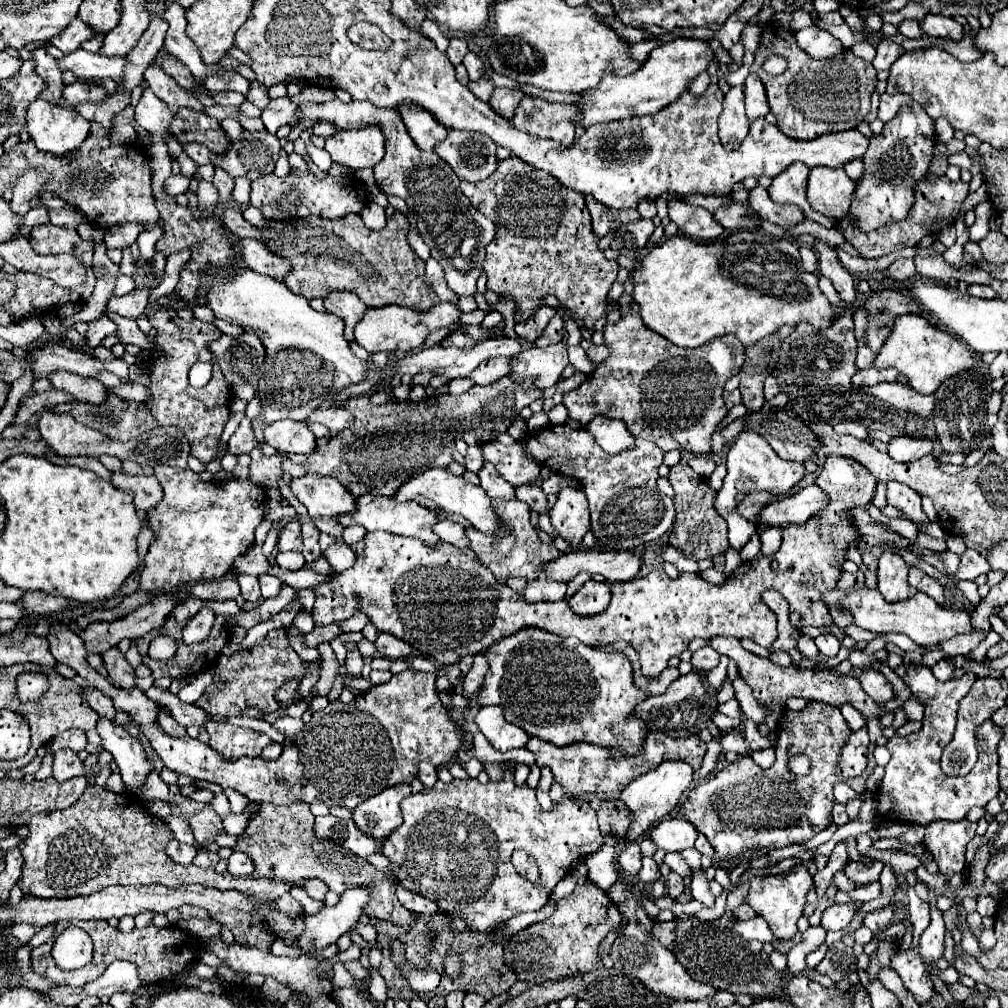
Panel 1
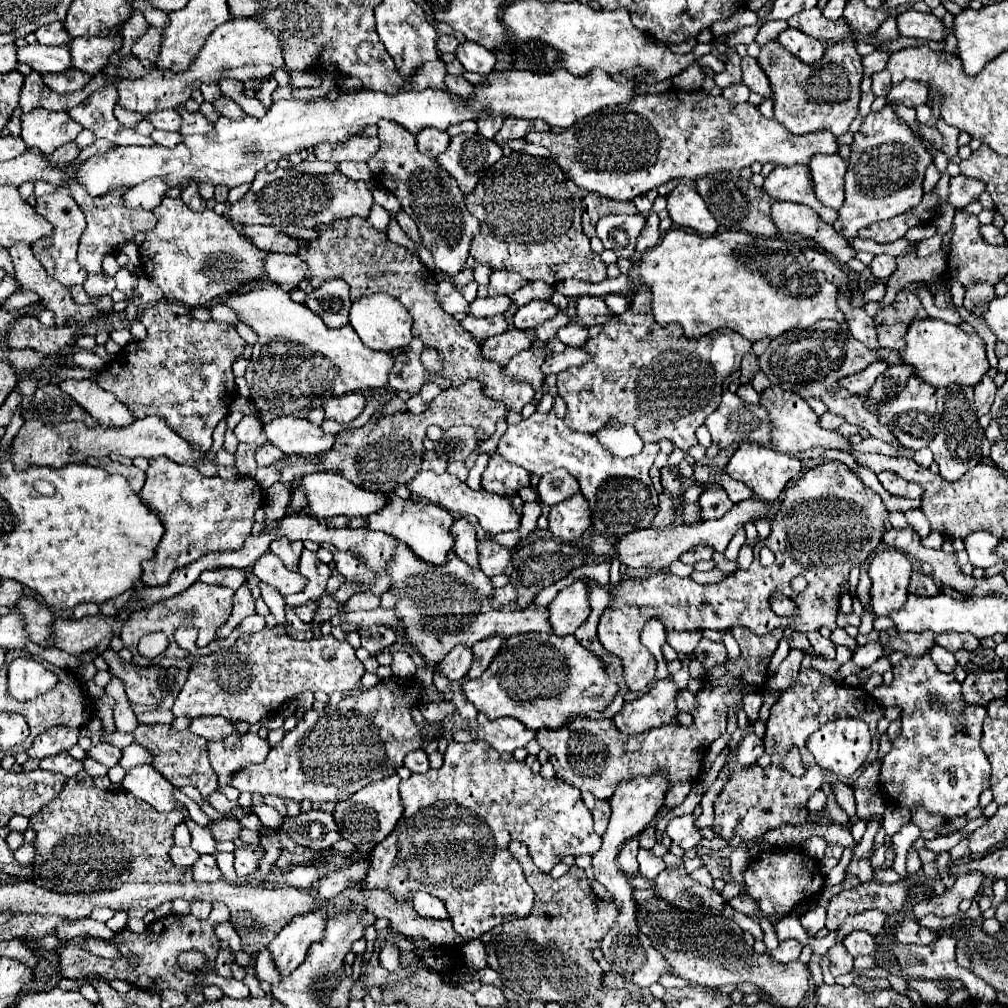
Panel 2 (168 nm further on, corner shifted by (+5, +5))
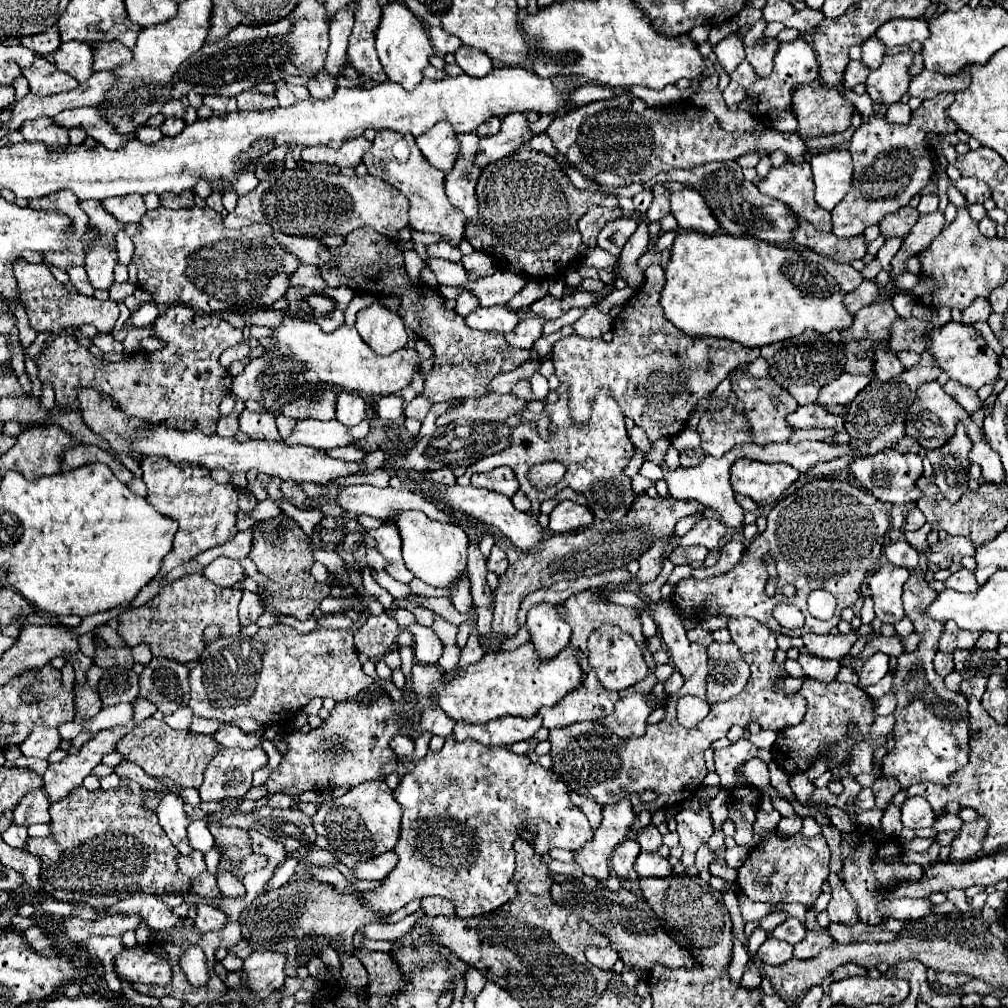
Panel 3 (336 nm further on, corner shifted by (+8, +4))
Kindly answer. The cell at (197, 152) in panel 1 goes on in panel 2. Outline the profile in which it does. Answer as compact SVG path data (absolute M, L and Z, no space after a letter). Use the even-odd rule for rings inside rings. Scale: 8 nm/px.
M155 130L155 132L151 134L151 138L153 138L159 146L167 146L167 148L175 148L175 146L181 144L181 140L183 140L183 136L181 136L179 132L159 132L159 130Z

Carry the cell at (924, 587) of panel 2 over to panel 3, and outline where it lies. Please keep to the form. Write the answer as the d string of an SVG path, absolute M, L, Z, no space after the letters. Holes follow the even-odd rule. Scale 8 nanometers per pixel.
M912 573L904 585L904 613L914 623L914 633L920 635L920 643L916 651L904 653L898 657L892 691L898 699L894 717L894 749L884 755L882 759L882 773L888 777L896 777L902 789L920 783L920 781L934 781L934 783L948 783L952 771L964 767L968 763L970 747L968 747L968 701L962 693L954 693L946 689L944 679L936 675L932 667L932 659L938 651L938 639L942 635L944 623L930 619L926 613L928 605L936 599L936 591L928 587L924 575Z

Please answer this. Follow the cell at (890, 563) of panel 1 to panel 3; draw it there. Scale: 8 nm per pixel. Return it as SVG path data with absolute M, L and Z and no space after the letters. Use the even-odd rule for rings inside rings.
M882 565L876 573L870 575L868 587L872 589L872 601L876 617L882 623L898 623L904 617L902 609L902 587L910 571L896 565Z

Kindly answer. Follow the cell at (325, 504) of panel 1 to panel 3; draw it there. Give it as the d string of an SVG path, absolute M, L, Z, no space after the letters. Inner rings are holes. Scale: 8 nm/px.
M350 485L340 489L338 503L350 515L370 515L382 521L396 519L396 515L402 511L422 511L434 521L456 523L456 519L450 513L408 489L378 489L372 485Z

